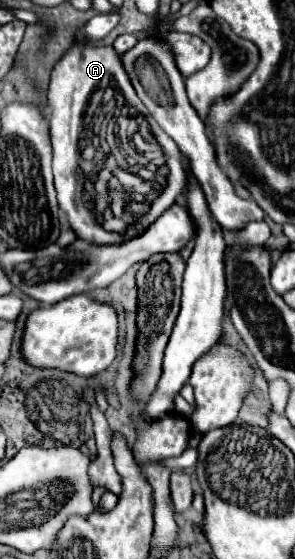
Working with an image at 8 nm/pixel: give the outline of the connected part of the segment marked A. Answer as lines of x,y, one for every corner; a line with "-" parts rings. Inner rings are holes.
76,42
76,46
72,46
60,58
52,72
48,88
48,108
48,132
54,152
52,170
58,202
78,238
96,240
96,244
114,244
134,238
144,232
162,212
166,212
184,192
186,168
182,164
180,150
176,142
156,124
156,120
144,108
142,100
136,96
124,68
120,66
120,54
112,46
90,46
-
130,148
150,148
150,152
146,152
144,158
144,152
142,156
128,154
-
130,162
154,164
158,168
154,180
166,182
158,198
152,200
148,212
140,214
136,222
134,216
130,218
130,214
124,212
124,208
112,208
108,204
108,184
112,178
130,176
130,180
150,180
148,176
142,178
140,174
132,174
-
100,182
104,182
102,188
98,188
-
96,194
102,196
102,200
96,200

